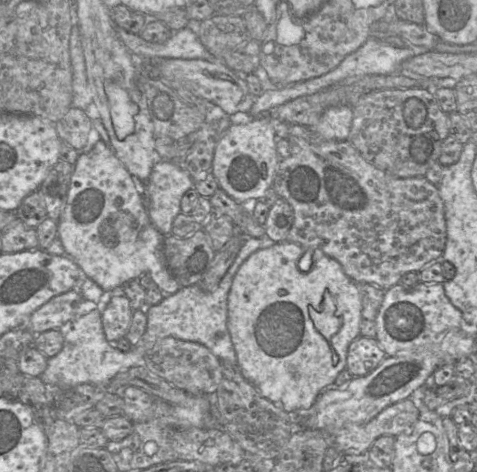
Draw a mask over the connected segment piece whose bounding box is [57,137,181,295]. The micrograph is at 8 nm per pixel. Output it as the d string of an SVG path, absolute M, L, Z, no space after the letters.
M100 137L88 153L79 154L74 164L67 201L57 221L58 238L62 242L65 255L73 259L84 274L104 291L122 287L129 280L149 274L164 295L171 295L178 291L181 285L166 264L163 249L165 236L152 224L145 200L139 193L139 184L143 183L130 174L114 151L107 147Z

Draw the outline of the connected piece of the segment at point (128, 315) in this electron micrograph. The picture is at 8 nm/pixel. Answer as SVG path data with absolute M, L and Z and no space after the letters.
M125 295L111 298L102 312L102 326L108 342L126 336L131 325L133 311Z

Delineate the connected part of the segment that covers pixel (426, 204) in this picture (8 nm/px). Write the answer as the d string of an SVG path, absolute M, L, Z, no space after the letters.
M291 124L288 141L292 145L292 154L281 159L273 181L273 188L277 194L285 199L293 208L294 221L286 237L287 242L295 242L305 249L321 249L326 255L337 260L345 274L356 283L368 283L383 290L387 290L399 283L401 277L411 271L421 271L427 265L442 260L446 244L446 220L444 204L439 194L439 189L424 176L413 178L399 178L390 175L368 162L349 140L330 141L317 137L310 128L299 124Z

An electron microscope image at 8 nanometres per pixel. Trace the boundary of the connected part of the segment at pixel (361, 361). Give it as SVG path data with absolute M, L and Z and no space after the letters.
M360 335L348 347L346 369L353 377L363 376L373 371L386 356L375 337Z

